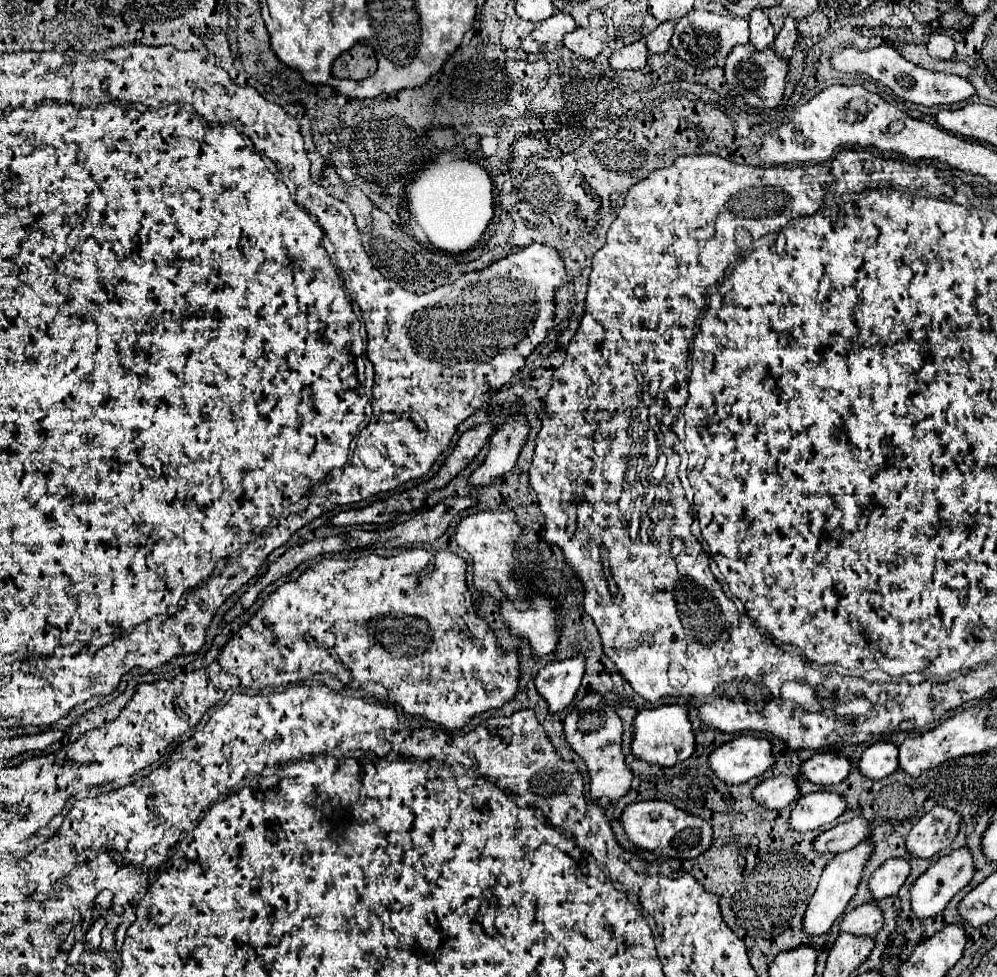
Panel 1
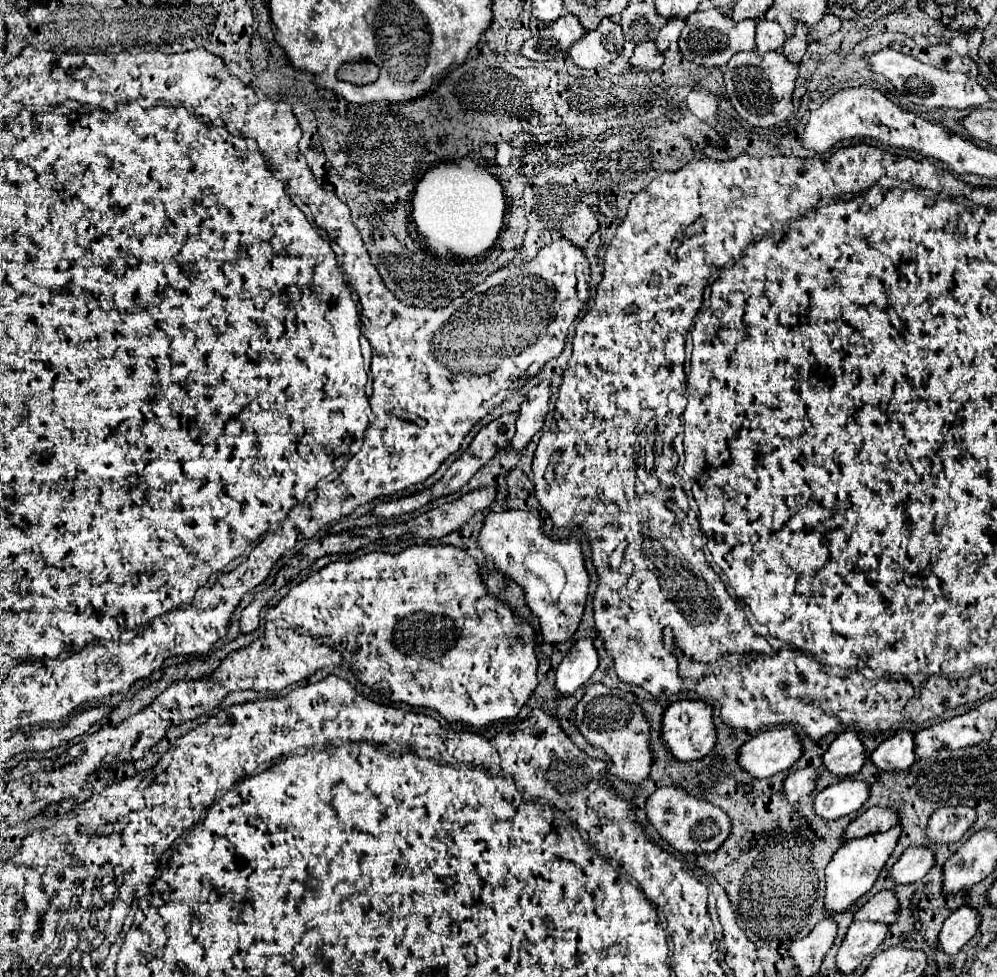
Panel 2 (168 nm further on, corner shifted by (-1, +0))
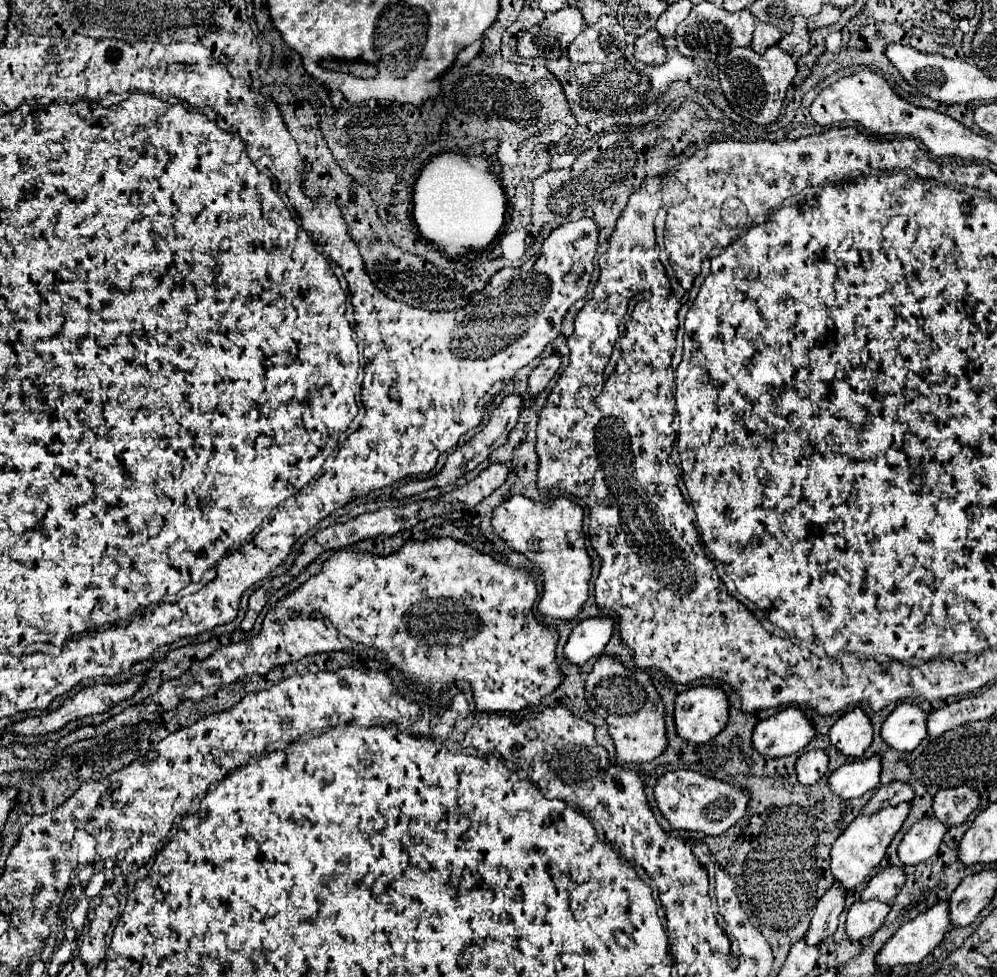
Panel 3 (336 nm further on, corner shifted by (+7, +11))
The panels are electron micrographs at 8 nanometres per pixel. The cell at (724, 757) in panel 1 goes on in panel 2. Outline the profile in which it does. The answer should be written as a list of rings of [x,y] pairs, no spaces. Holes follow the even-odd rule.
[[[789,726],[759,732],[737,752],[737,764],[753,778],[769,778],[791,768],[801,756],[801,742]]]

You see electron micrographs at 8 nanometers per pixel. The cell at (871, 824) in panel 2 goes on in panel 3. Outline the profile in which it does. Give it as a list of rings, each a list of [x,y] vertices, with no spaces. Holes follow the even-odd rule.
[[[893,781],[889,785],[881,785],[875,795],[869,799],[869,803],[863,807],[861,815],[867,815],[867,813],[875,813],[883,807],[893,807],[893,805],[899,805],[903,801],[911,801],[915,797],[913,793],[913,787],[903,783],[903,781]]]

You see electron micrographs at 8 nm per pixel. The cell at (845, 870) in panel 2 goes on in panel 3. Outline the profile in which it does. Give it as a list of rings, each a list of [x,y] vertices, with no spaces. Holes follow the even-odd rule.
[[[899,803],[895,807],[885,807],[873,815],[859,815],[857,819],[853,819],[831,849],[831,871],[835,881],[839,881],[847,891],[853,891],[859,883],[863,883],[869,873],[881,863],[889,843],[907,819],[909,807],[909,803]]]

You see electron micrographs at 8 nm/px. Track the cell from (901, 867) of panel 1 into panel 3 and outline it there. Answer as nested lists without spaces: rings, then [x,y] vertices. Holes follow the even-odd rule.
[[[925,817],[917,821],[903,837],[899,845],[899,857],[903,865],[917,865],[927,861],[939,851],[939,845],[947,833],[947,825],[937,817]]]

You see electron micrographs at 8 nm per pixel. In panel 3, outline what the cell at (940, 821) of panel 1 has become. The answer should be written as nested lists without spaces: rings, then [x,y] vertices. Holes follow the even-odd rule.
[[[969,785],[941,789],[933,799],[933,813],[945,825],[961,825],[977,807],[981,795]]]

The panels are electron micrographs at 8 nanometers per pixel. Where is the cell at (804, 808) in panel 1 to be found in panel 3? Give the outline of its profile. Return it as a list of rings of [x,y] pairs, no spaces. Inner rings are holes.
[[[873,755],[869,759],[859,759],[841,765],[829,777],[829,787],[835,795],[843,799],[861,797],[871,789],[879,787],[879,773],[881,773],[881,755]]]

